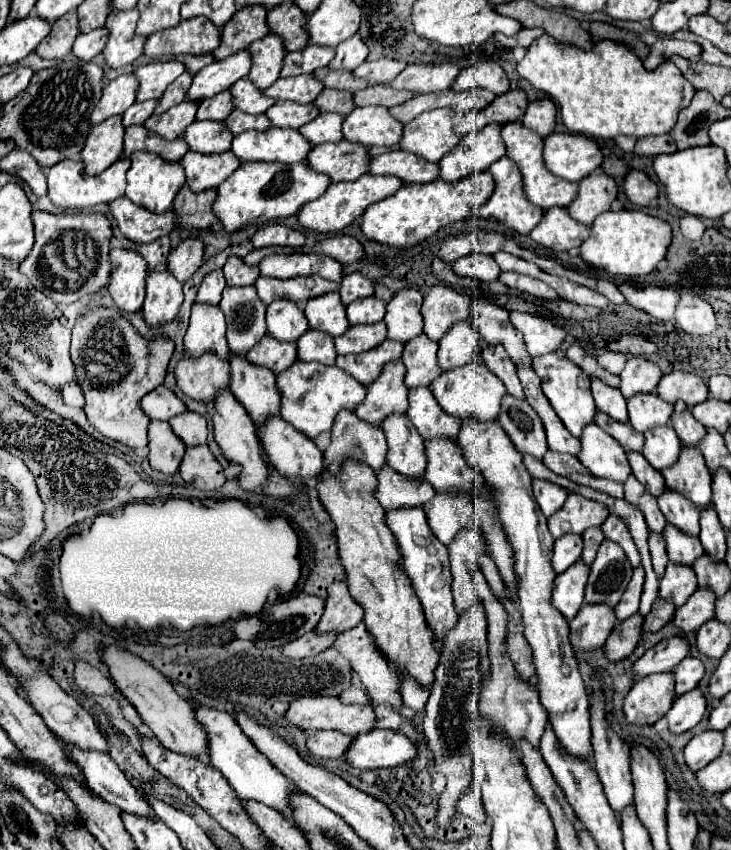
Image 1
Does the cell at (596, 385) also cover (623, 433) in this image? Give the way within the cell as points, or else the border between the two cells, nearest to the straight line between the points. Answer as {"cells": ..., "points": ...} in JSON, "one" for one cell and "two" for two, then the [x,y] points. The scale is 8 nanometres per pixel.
{"cells":"two","points":[[598,411],[603,412],[603,414],[607,414],[607,416],[610,416],[613,420],[616,420],[617,422],[621,422],[621,424],[629,423]]}

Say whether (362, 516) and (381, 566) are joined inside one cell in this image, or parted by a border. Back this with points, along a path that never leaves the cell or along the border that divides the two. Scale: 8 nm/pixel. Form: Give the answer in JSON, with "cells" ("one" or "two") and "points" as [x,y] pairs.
{"cells":"one","points":[[370,540]]}

